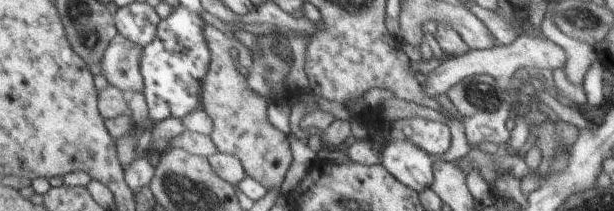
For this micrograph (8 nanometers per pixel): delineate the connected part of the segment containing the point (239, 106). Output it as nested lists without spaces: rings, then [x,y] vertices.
[[[207,24],[204,27],[204,34],[211,56],[210,68],[202,85],[202,105],[214,125],[209,137],[213,140],[219,152],[235,156],[242,163],[247,176],[256,179],[267,191],[277,189],[283,183],[285,174],[292,162],[289,137],[281,132],[280,128],[276,128],[269,123],[266,113],[270,101],[265,96],[252,90],[252,87],[248,84],[248,77],[245,77],[243,70],[238,66],[235,47],[239,43]]]

